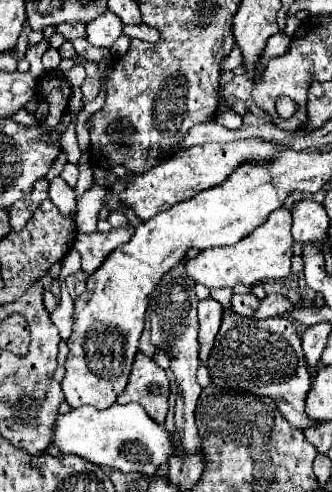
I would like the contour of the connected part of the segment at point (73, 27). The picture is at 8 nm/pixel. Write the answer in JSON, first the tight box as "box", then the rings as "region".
{"box":[55,22,85,40],"region":[[[67,22],[67,24],[59,24],[55,28],[57,34],[65,36],[67,40],[77,40],[77,38],[85,38],[85,24],[83,22]]]}

